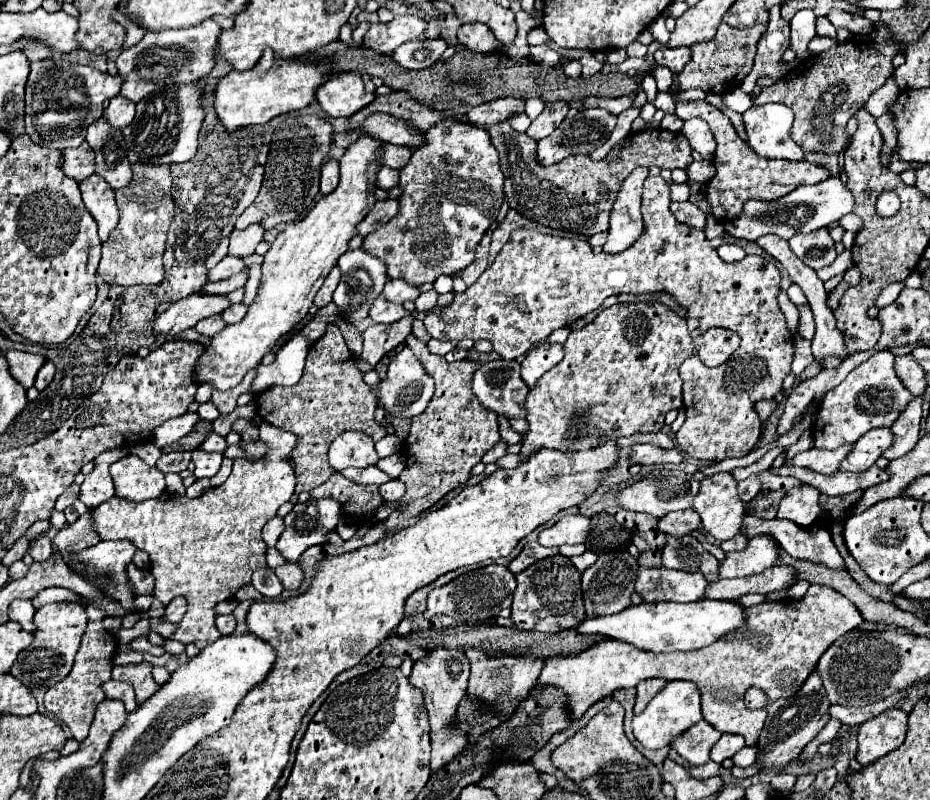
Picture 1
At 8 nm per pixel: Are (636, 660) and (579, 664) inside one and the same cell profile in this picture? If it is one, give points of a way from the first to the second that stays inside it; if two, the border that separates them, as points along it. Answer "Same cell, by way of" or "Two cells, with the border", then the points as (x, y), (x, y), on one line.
Same cell, by way of (609, 658)

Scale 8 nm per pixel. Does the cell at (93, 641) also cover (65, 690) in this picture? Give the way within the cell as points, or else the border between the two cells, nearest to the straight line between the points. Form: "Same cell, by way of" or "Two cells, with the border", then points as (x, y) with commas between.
Same cell, by way of (80, 664), (79, 677), (79, 685)

